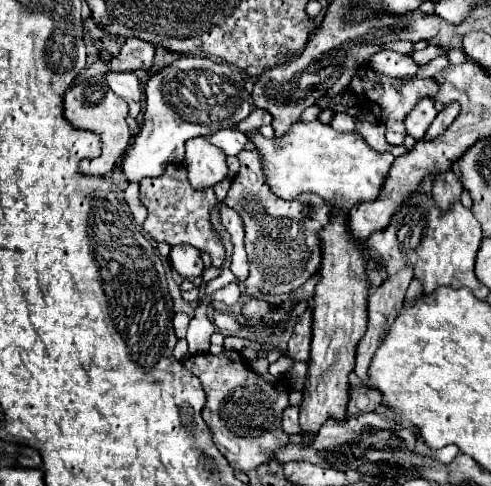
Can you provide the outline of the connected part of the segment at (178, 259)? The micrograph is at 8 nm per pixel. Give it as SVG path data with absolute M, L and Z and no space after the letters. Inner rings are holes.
M175 245L175 247L171 247L169 257L171 257L173 269L181 277L197 277L205 269L205 265L201 261L201 251L195 249L193 245Z

